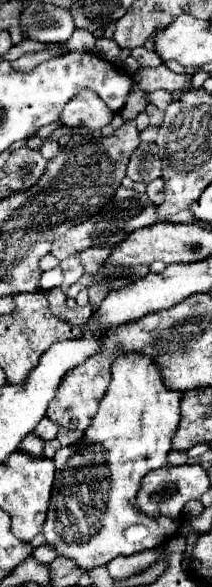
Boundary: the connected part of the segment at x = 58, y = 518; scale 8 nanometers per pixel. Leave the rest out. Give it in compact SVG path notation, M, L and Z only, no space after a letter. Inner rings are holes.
M119 357L113 363L113 379L105 399L99 405L97 415L93 417L91 427L85 431L83 439L73 447L61 447L55 457L55 481L53 493L47 509L47 519L43 525L43 537L47 545L53 545L57 557L63 555L71 559L81 571L107 565L117 555L135 555L145 549L155 549L163 545L167 539L179 533L182 518L149 517L137 509L135 497L141 489L141 479L153 471L167 465L167 455L173 445L173 435L179 425L179 401L181 393L169 393L165 385L161 385L161 373L157 373L157 365L149 361L149 357ZM75 461L99 461L99 467L69 467Z

